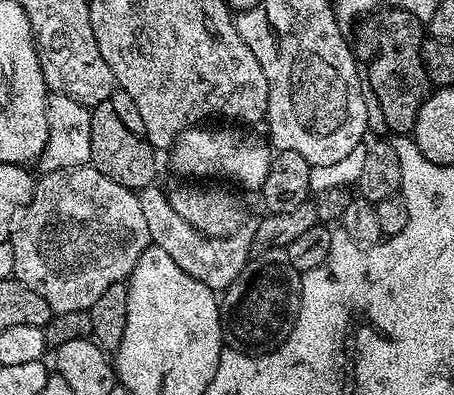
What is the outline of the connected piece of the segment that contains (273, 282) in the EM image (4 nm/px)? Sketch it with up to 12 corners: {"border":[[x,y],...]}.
{"border":[[283,248],[253,255],[225,305],[228,344],[268,355],[298,318]]}

